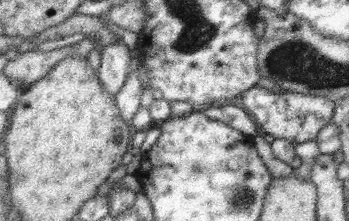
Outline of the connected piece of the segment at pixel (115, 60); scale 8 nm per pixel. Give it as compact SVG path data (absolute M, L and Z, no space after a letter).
M120 41L118 44L104 46L100 56L101 65L97 73L99 81L110 96L116 97L130 74L130 50Z

